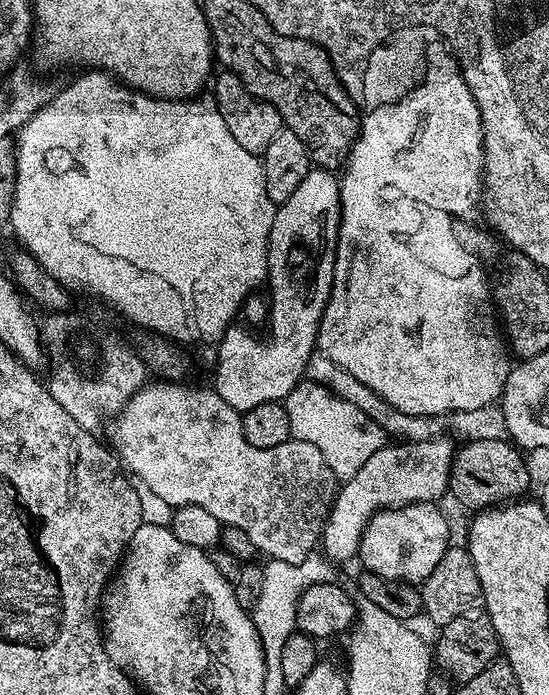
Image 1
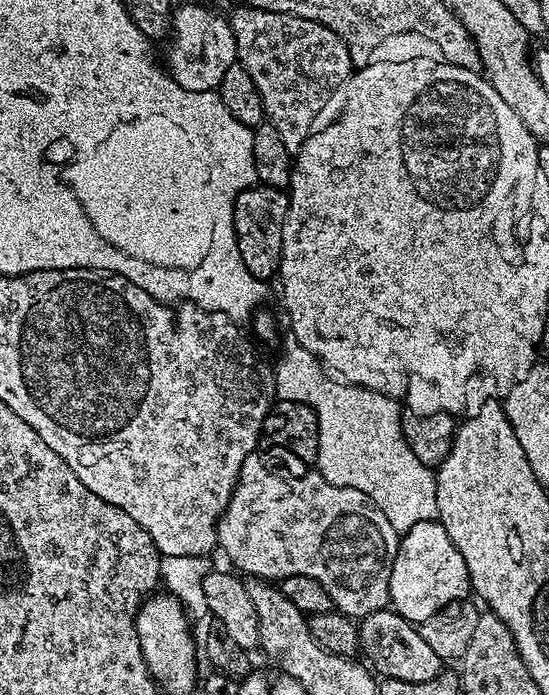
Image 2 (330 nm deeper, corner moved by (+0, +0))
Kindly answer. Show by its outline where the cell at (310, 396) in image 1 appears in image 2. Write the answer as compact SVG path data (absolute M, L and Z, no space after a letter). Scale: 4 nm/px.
M291 338L285 339L284 349L280 352L280 361L276 364L276 384L274 380L274 392L279 399L282 400L302 400L305 404L309 404L314 410L316 421L318 422L318 458L315 467L318 469L322 478L326 478L326 482L330 482L334 486L342 486L343 488L353 488L354 490L362 490L362 494L366 494L366 498L372 500L374 506L378 506L378 510L382 510L382 514L386 514L386 519L390 522L390 526L394 526L394 530L401 534L408 532L414 526L418 526L418 522L426 522L427 520L435 520L440 515L438 510L438 494L436 493L436 473L431 468L427 468L422 462L418 462L418 458L414 458L414 450L410 450L410 446L406 446L406 438L400 429L400 417L402 409L399 408L397 401L393 397L375 392L369 388L358 388L354 384L341 382L339 379L333 378L322 367L319 360L314 354L310 354L310 350L306 350Z

